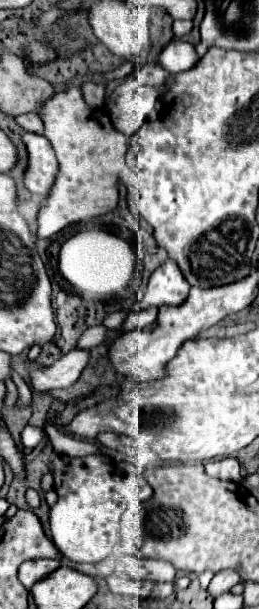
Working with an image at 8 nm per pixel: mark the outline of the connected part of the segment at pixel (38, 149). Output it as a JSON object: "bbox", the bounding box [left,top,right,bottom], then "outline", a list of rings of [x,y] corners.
{"bbox":[22,132,58,196],"outline":[[[24,132],[22,140],[30,156],[28,170],[24,174],[24,184],[32,194],[48,196],[58,174],[58,160],[52,150],[52,144],[50,140],[46,140],[46,136],[32,132]]]}

